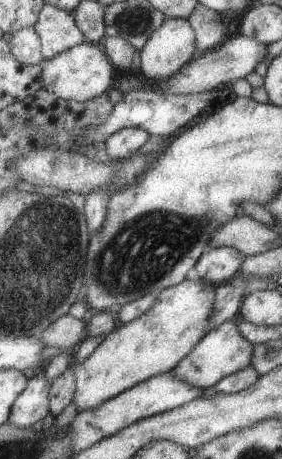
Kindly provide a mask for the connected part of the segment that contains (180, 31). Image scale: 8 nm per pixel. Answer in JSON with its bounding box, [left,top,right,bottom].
[137,19,196,80]

